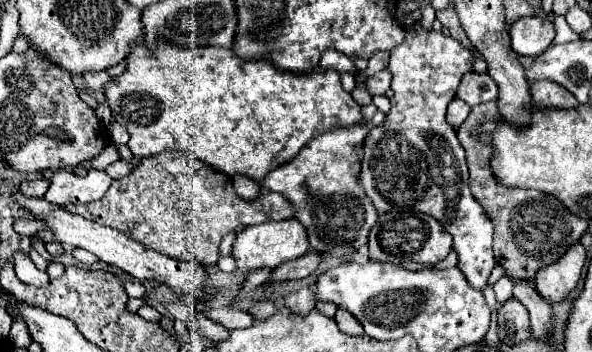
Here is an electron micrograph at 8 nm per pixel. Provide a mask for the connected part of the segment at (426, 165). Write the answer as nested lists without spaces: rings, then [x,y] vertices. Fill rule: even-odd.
[[[418,24],[414,30],[406,30],[406,38],[400,46],[396,46],[390,52],[390,72],[392,72],[392,108],[386,114],[386,120],[372,128],[364,140],[364,160],[362,160],[362,172],[360,182],[372,198],[374,206],[380,212],[388,210],[418,210],[424,214],[430,214],[436,218],[448,234],[454,238],[454,252],[458,254],[458,268],[466,274],[468,282],[476,288],[484,288],[488,284],[488,276],[492,268],[496,266],[494,254],[492,254],[492,236],[494,236],[494,224],[488,218],[486,210],[474,200],[470,186],[468,186],[468,166],[466,166],[466,152],[462,144],[456,138],[456,130],[444,120],[448,102],[456,96],[456,88],[466,72],[472,70],[472,58],[476,54],[464,48],[458,40],[452,36],[446,36],[442,32],[426,32]]]

